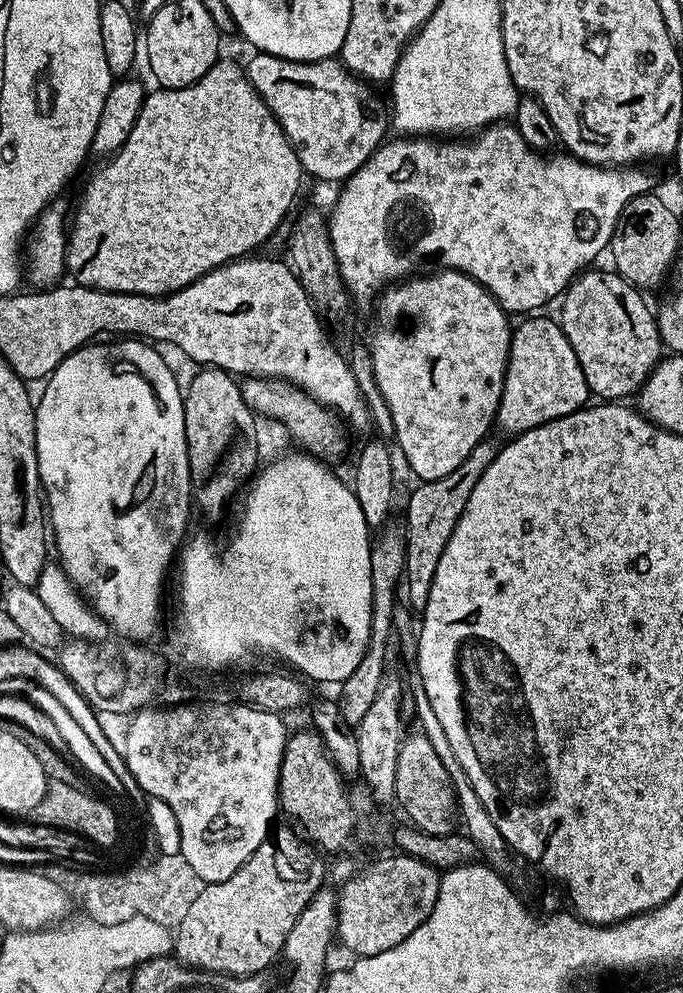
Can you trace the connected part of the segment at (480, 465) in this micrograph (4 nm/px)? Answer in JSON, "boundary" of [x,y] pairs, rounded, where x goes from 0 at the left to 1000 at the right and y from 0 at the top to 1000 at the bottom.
{"boundary":[[[710,441],[688,453],[682,465],[671,469],[671,473],[659,473],[653,481],[624,483],[611,486],[609,492],[597,499],[597,509],[592,512],[589,527],[594,538],[594,566],[589,581],[589,596],[597,599],[597,608],[605,617],[619,617],[624,606],[630,602],[630,590],[635,590],[635,574],[641,574],[641,562],[647,562],[647,554],[653,554],[653,546],[659,546],[659,538],[665,538],[665,530],[671,530],[671,522],[676,522],[676,514],[682,514],[682,506],[688,506],[688,497],[694,497],[694,489],[700,489],[700,481],[712,477],[712,469],[723,465],[729,451]]]}

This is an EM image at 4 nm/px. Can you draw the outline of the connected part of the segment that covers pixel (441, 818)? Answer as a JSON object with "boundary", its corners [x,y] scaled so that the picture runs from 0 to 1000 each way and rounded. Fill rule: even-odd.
{"boundary":[[[609,735],[606,739],[596,738],[586,749],[583,759],[583,771],[580,773],[578,807],[586,810],[590,818],[597,822],[596,826],[605,833],[628,842],[654,842],[665,837],[665,826],[671,824],[671,811],[668,808],[668,799],[663,796],[662,785],[657,783],[657,777],[641,759],[635,756],[628,743],[618,736]]]}

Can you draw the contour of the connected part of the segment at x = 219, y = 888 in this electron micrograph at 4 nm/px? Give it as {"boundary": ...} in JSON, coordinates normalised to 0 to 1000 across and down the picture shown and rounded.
{"boundary":[[[426,833],[407,834],[337,884],[300,889],[296,900],[280,910],[272,924],[255,936],[255,963],[265,971],[277,975],[294,975],[297,979],[324,979],[332,983],[372,983],[385,980],[385,975],[395,974],[404,963],[407,967],[420,941],[429,936],[436,922],[477,890],[470,859],[438,837]]]}

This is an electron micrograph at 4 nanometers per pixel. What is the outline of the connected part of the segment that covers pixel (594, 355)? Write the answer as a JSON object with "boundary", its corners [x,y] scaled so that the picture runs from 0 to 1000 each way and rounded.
{"boundary":[[[857,272],[826,291],[820,306],[817,325],[829,336],[840,356],[846,356],[846,369],[858,377],[858,389],[868,400],[884,405],[908,405],[924,397],[936,396],[946,381],[960,372],[969,362],[969,343],[960,327],[956,311],[949,311],[943,303],[944,295],[930,290],[919,282],[912,282],[899,272],[867,274]]]}

